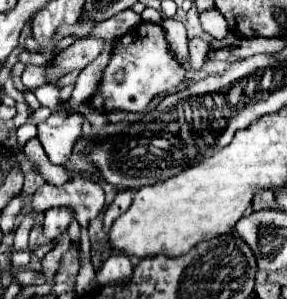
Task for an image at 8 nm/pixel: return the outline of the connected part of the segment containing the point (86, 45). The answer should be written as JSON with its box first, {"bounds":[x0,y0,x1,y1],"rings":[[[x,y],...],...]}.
{"bounds":[46,38,104,84],"rings":[[[84,38],[78,40],[76,44],[72,44],[66,50],[60,50],[52,60],[50,60],[50,68],[46,66],[46,80],[50,80],[52,84],[56,84],[62,76],[70,74],[70,72],[80,72],[84,70],[102,50],[104,40],[98,38]]]}

